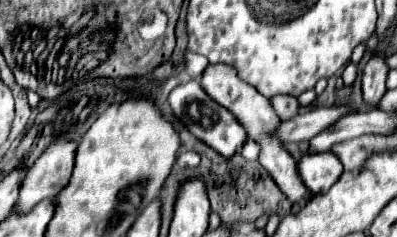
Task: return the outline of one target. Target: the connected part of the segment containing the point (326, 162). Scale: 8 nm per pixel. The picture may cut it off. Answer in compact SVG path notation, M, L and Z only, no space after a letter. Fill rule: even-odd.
M306 154L298 162L298 172L302 174L302 182L306 182L312 194L320 194L322 190L330 190L332 184L338 182L344 172L342 164L334 154Z

